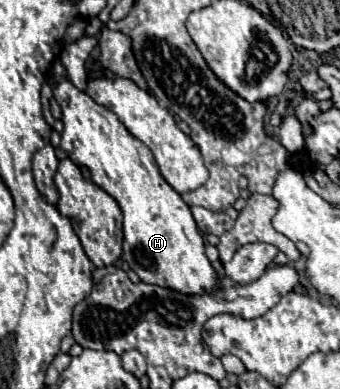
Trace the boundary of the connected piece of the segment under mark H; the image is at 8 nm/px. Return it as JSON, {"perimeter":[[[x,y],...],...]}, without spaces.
{"perimeter":[[[70,80],[58,82],[54,98],[62,106],[64,122],[60,148],[72,162],[86,166],[92,182],[118,202],[124,214],[124,260],[140,280],[180,294],[210,294],[210,290],[218,290],[218,272],[206,258],[204,238],[190,206],[162,178],[148,146],[134,138],[114,112],[96,104]]]}

